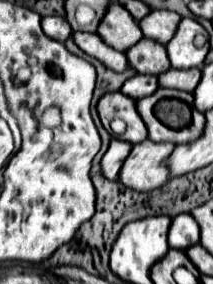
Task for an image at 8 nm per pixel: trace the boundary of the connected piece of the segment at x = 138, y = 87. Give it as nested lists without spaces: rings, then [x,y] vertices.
[[[137,75],[131,77],[129,81],[125,81],[125,85],[121,87],[121,93],[125,93],[131,99],[143,99],[151,93],[155,93],[159,89],[157,77],[155,75]]]

